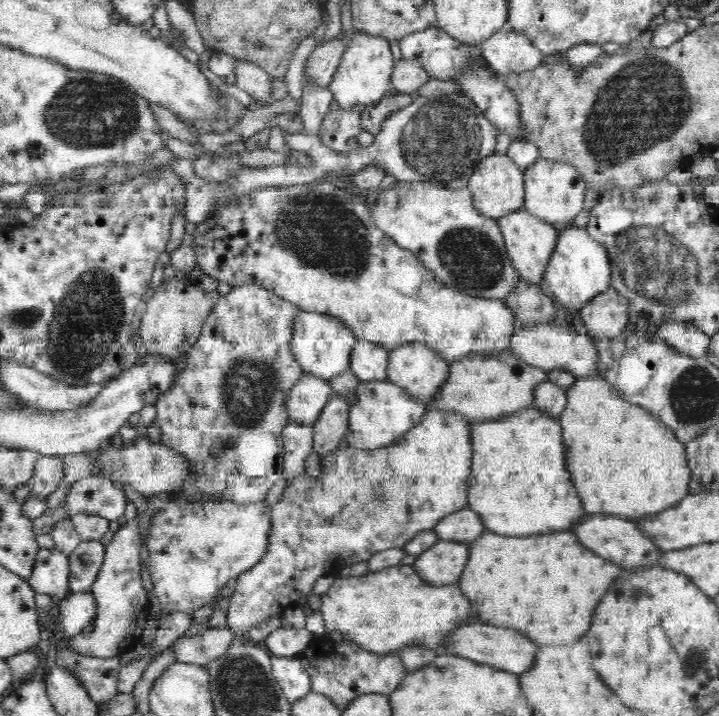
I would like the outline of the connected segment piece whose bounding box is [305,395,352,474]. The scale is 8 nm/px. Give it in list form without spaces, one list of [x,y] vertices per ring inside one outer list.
[[[334,396],[324,407],[319,420],[314,423],[312,452],[306,457],[305,472],[315,474],[323,468],[325,458],[330,456],[347,436],[351,422],[351,398]]]

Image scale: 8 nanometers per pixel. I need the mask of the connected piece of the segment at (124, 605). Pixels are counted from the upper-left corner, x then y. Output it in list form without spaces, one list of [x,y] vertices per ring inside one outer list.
[[[162,494],[147,497],[150,508],[146,516],[141,520],[136,517],[123,527],[120,526],[111,542],[105,546],[105,559],[91,588],[97,600],[99,615],[90,634],[71,638],[74,650],[96,658],[118,657],[140,641],[148,620],[149,606],[147,591],[140,575],[140,533],[147,527],[149,516],[153,513],[151,509],[161,508],[161,498],[164,498]]]

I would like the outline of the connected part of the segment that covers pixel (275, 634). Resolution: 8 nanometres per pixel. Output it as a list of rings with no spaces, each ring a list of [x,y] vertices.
[[[283,626],[272,631],[265,639],[267,648],[276,656],[296,656],[315,639],[312,632],[306,628],[292,629]]]

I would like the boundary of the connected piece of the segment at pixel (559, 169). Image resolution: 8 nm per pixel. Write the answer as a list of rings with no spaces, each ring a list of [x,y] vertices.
[[[538,160],[523,172],[525,180],[525,203],[523,208],[543,221],[567,223],[584,209],[586,183],[581,174],[571,165],[556,161]]]

